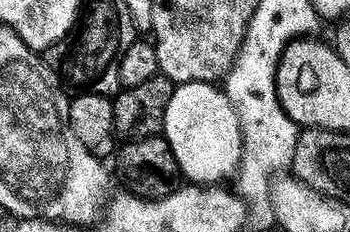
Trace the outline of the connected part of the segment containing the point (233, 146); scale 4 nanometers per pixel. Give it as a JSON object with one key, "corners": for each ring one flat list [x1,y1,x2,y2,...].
{"corners":[[211,82,174,85,161,128,182,179,193,184,221,184,226,181,224,178,236,175,242,148,239,116,220,85]]}

